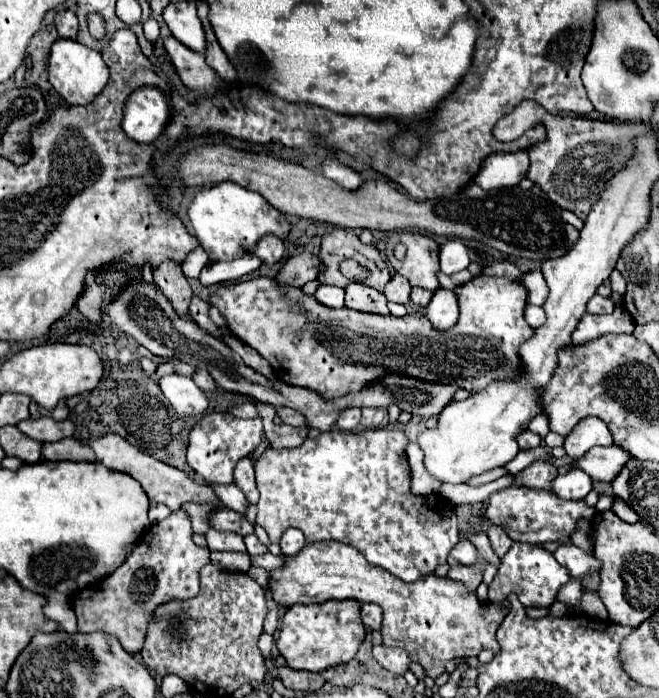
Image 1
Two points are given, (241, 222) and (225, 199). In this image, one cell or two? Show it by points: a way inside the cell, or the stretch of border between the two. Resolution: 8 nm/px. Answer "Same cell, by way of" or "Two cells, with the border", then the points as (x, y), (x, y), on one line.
Same cell, by way of (229, 210)

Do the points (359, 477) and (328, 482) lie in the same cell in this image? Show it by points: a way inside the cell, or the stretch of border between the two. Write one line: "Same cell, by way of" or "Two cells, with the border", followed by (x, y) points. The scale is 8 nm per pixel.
Same cell, by way of (346, 467), (329, 483)

